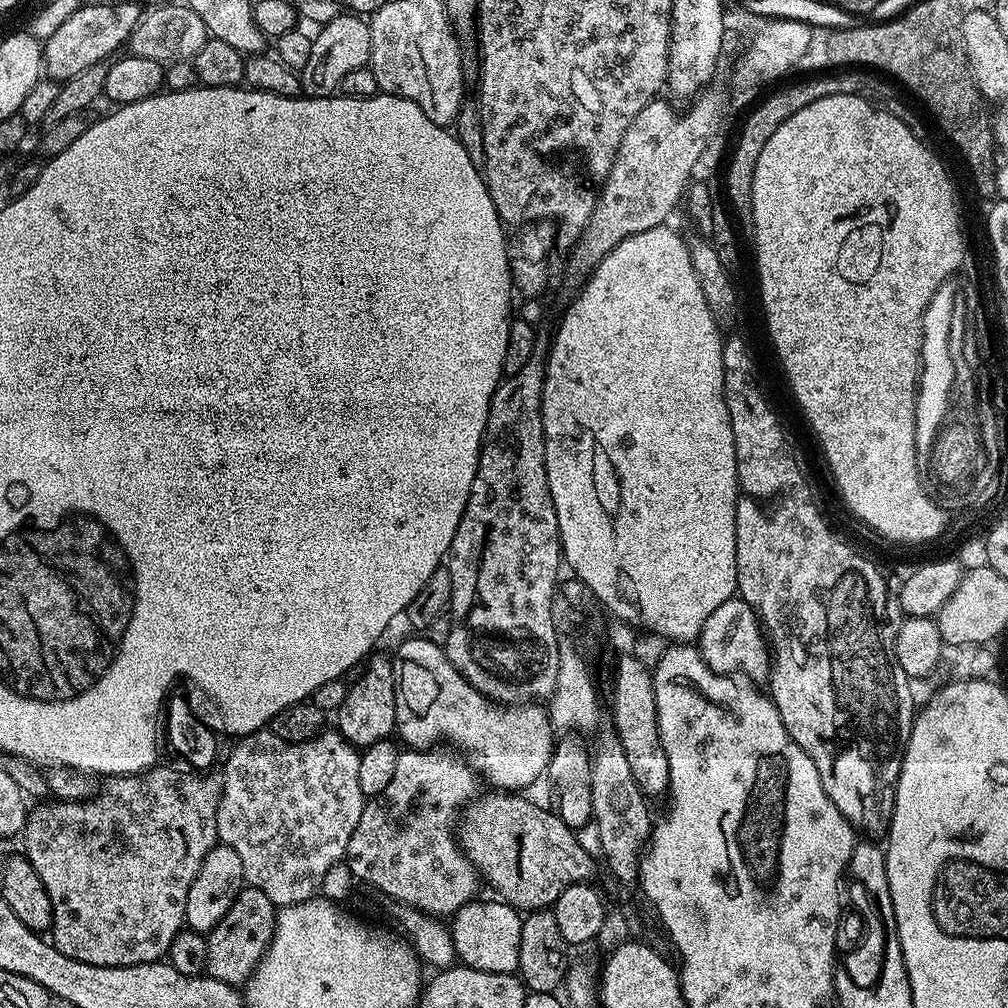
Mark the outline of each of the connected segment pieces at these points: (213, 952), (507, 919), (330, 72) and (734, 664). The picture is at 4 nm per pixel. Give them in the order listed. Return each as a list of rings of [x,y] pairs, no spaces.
[[[248,886],[237,892],[230,908],[207,933],[207,975],[233,986],[243,985],[274,935],[276,914],[277,909],[262,890]]]
[[[471,900],[453,913],[449,932],[455,957],[468,968],[484,973],[515,973],[518,970],[518,947],[521,942],[521,913],[501,900]]]
[[[338,15],[317,32],[320,33],[315,33],[310,58],[298,72],[300,91],[305,97],[333,95],[350,70],[365,67],[371,58],[371,30],[369,21],[363,15]]]
[[[733,598],[724,600],[722,606],[718,606],[714,610],[714,614],[710,614],[706,618],[706,622],[700,625],[700,635],[698,637],[698,647],[700,655],[704,657],[704,661],[710,666],[710,670],[720,673],[722,676],[731,677],[734,672],[741,672],[744,676],[749,676],[752,680],[760,680],[769,675],[770,672],[770,644],[766,639],[766,633],[761,625],[760,617],[756,615],[756,611],[748,605],[744,600]]]

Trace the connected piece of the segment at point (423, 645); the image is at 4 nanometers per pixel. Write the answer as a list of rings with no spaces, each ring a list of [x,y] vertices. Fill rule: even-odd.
[[[421,638],[421,640],[404,640],[396,648],[396,656],[391,657],[392,669],[394,670],[394,682],[396,683],[396,689],[394,690],[394,698],[396,699],[396,727],[395,731],[400,732],[399,739],[405,740],[407,747],[412,750],[432,750],[435,744],[440,744],[445,740],[448,744],[453,744],[456,748],[461,748],[462,751],[468,755],[467,767],[471,769],[477,777],[485,776],[489,780],[489,785],[495,786],[500,790],[528,790],[532,783],[535,782],[539,776],[543,777],[548,770],[548,764],[551,762],[552,751],[554,745],[554,725],[548,715],[548,709],[542,703],[540,704],[499,704],[496,700],[491,700],[491,695],[480,692],[474,687],[474,685],[463,676],[460,671],[455,668],[452,663],[448,661],[448,655],[444,652],[443,647],[437,641],[427,638]]]

